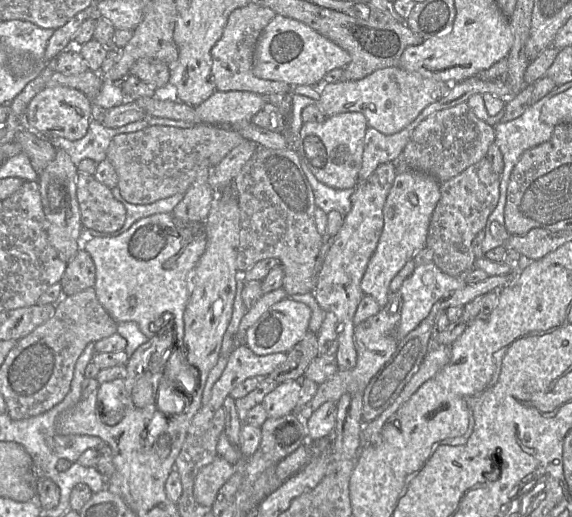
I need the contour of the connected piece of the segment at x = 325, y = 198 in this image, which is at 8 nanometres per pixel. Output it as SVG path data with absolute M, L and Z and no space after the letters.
M302 158L300 159L302 169L312 187L317 207L321 208L327 214L332 210L336 210L343 216L346 216L351 211L351 196L356 187L349 189L335 189L329 187L317 180L307 164Z

